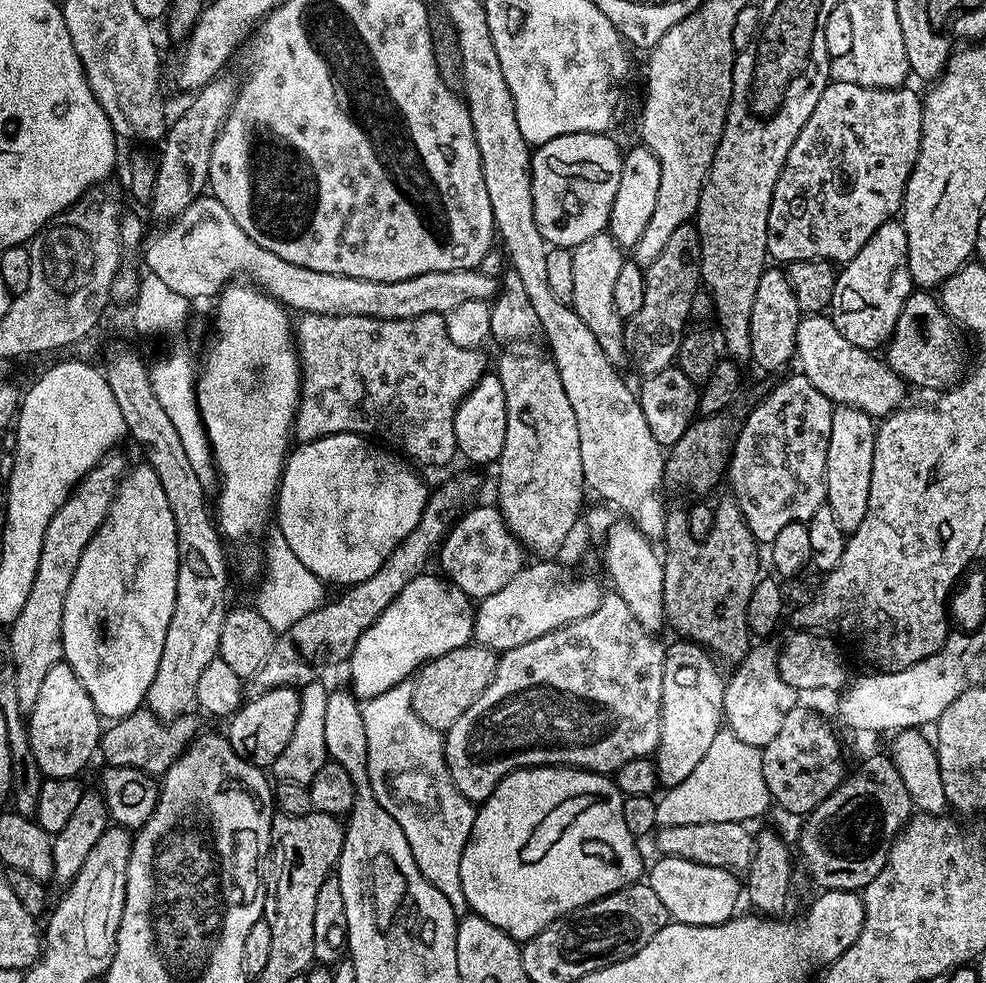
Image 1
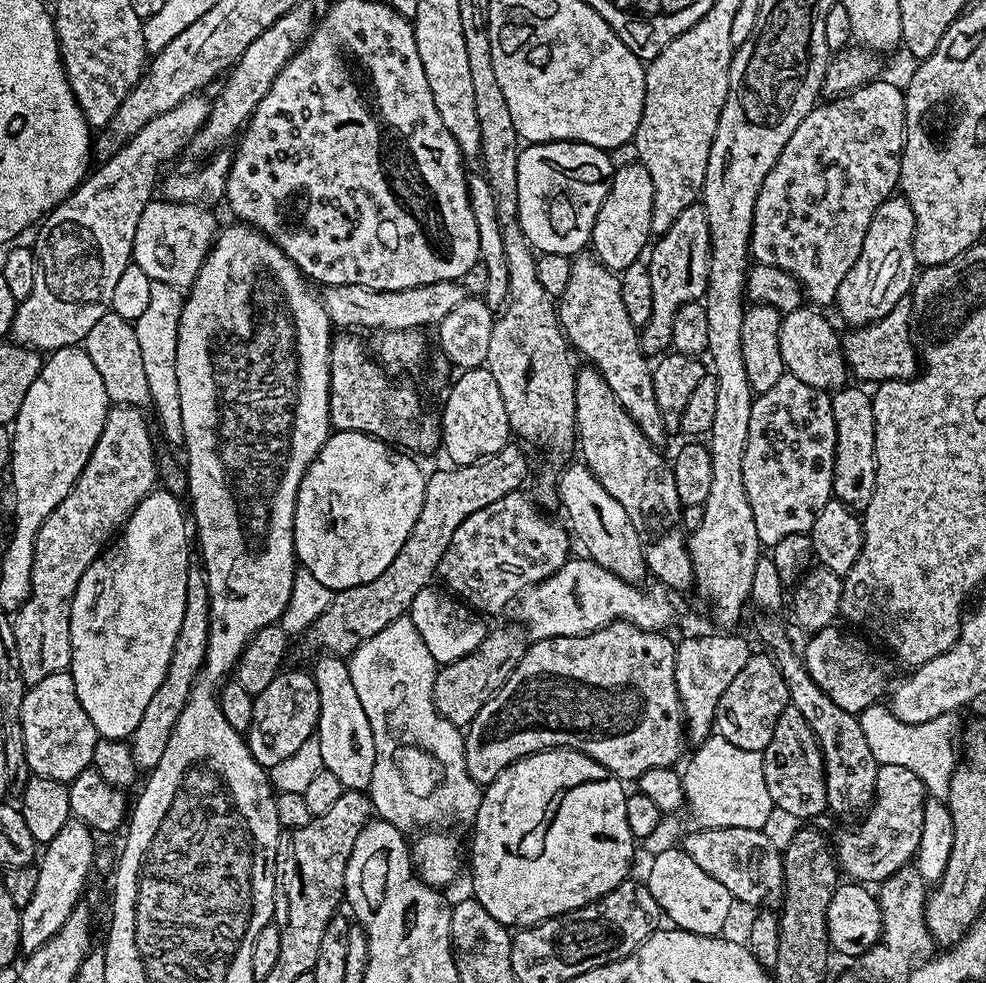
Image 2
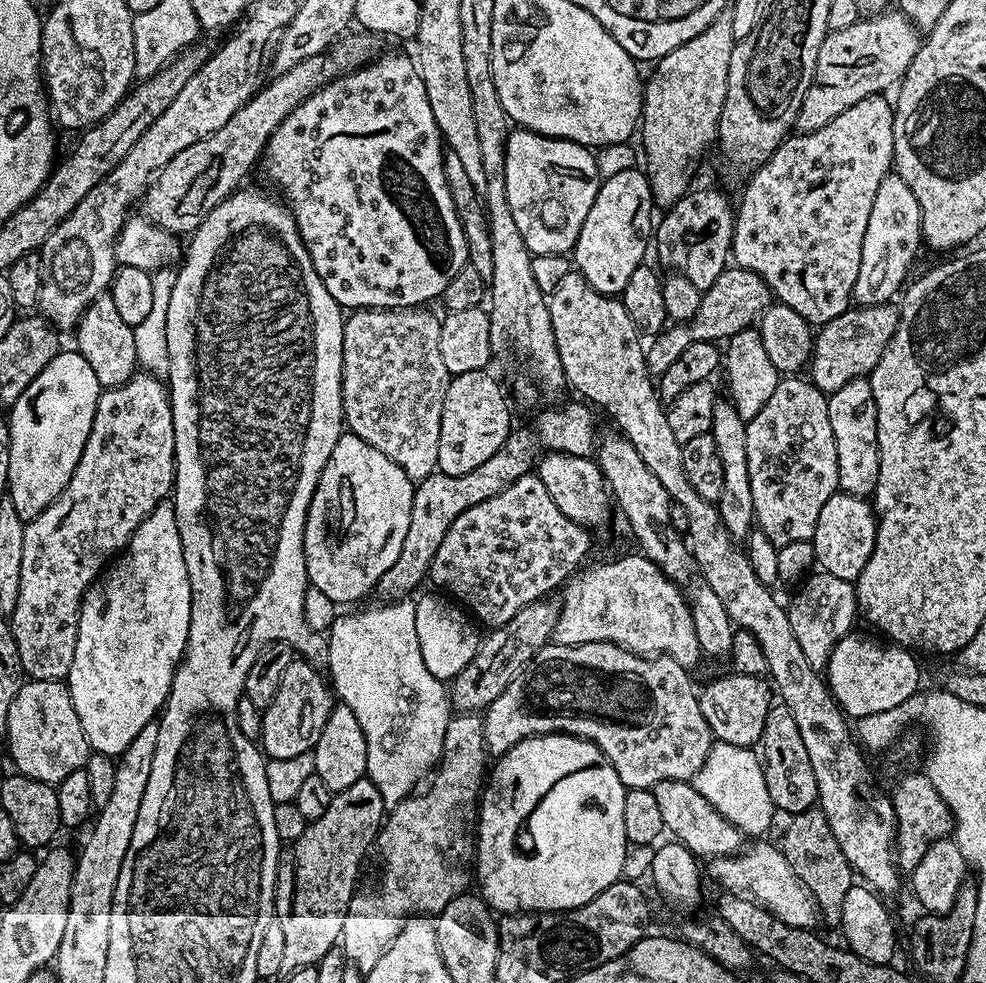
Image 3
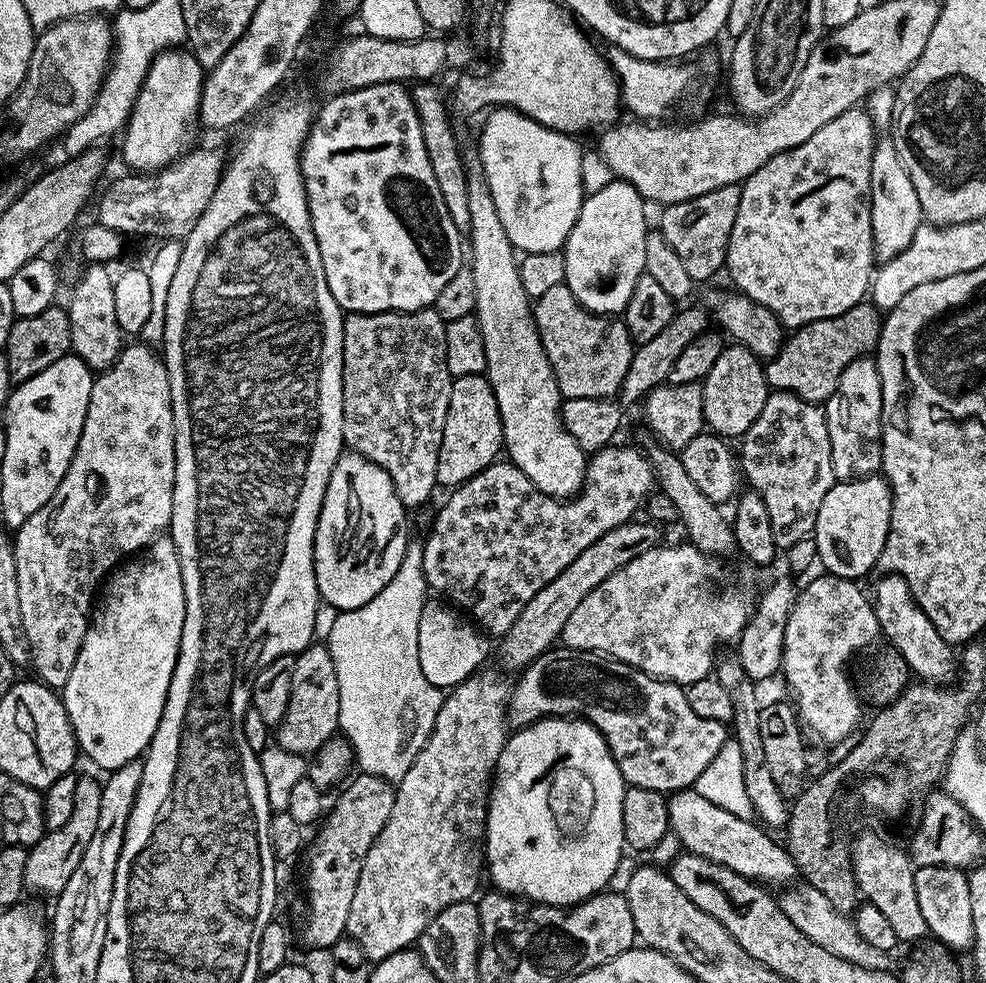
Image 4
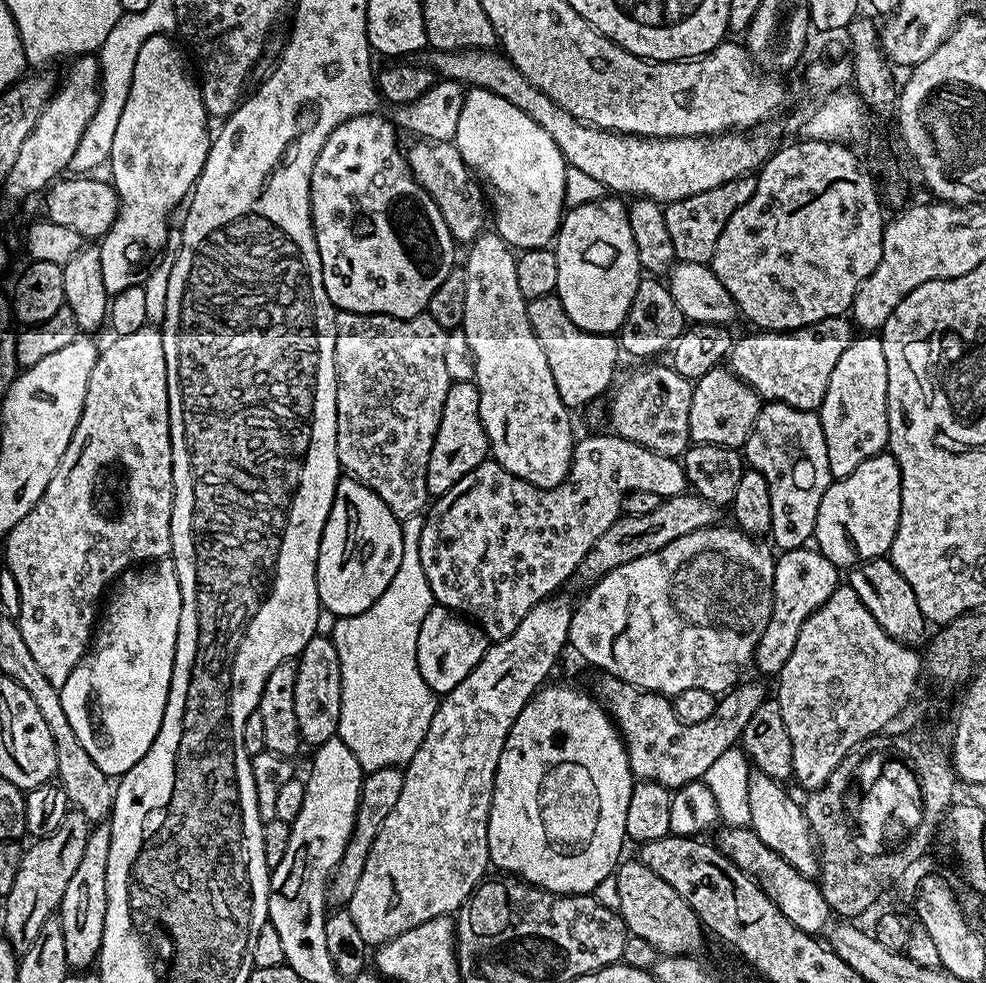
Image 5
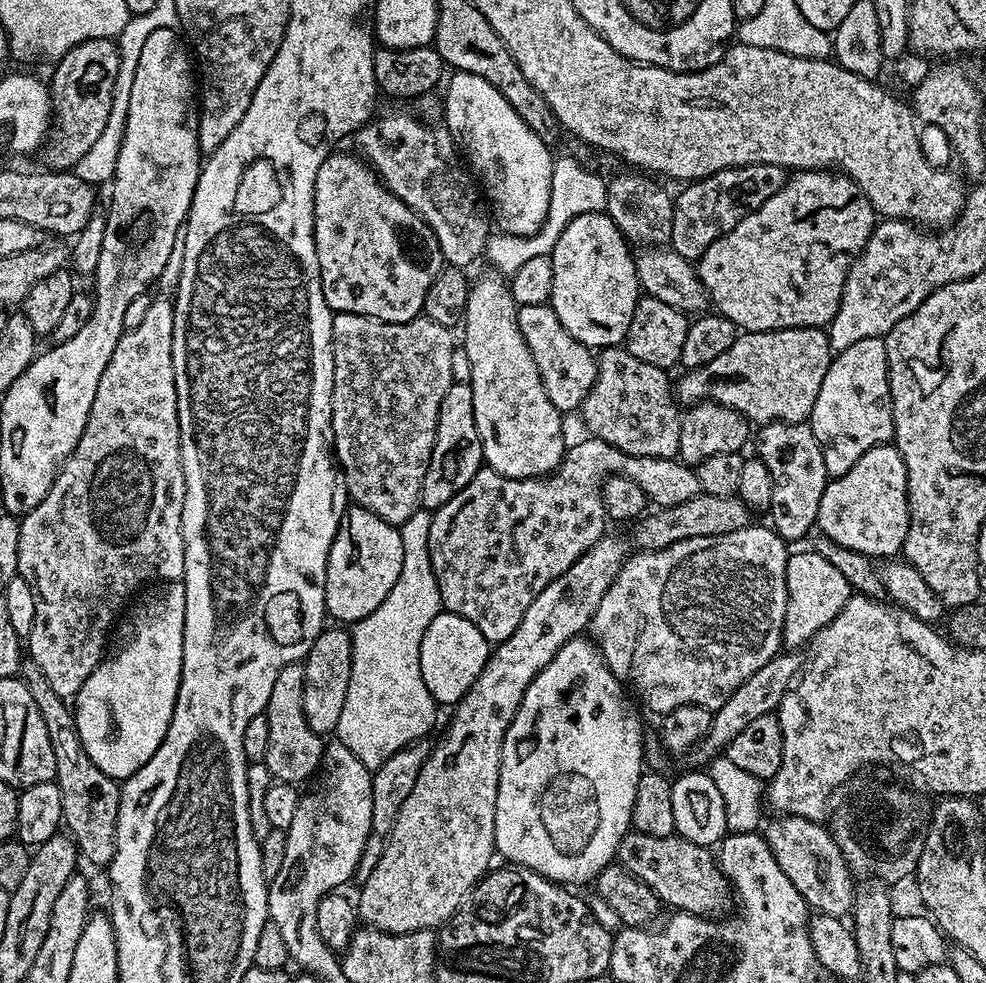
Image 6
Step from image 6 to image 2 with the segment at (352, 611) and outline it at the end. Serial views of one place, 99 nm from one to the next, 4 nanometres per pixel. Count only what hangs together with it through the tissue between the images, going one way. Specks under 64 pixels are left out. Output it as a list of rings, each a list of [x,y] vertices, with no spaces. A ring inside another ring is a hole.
[[[333,431],[327,442],[318,450],[316,457],[309,462],[306,474],[298,486],[298,498],[294,506],[294,550],[299,567],[310,570],[310,574],[314,574],[314,578],[318,578],[322,586],[331,588],[333,593],[341,592],[350,586],[362,586],[362,582],[378,578],[378,574],[382,574],[382,570],[386,570],[386,566],[394,562],[398,550],[402,550],[402,542],[406,542],[410,530],[414,530],[414,522],[418,522],[418,510],[422,510],[426,472],[423,472],[411,458],[413,459],[407,451],[397,450],[391,443],[378,440],[375,436],[368,436],[364,432]]]

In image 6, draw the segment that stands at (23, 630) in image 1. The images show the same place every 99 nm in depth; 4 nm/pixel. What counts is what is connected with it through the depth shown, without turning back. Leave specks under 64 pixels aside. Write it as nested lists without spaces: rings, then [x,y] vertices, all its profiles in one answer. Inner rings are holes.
[[[160,294],[149,302],[146,316],[134,329],[125,331],[123,338],[114,346],[114,354],[110,354],[110,362],[106,370],[102,370],[102,378],[98,378],[98,390],[94,394],[94,406],[90,406],[90,414],[86,426],[82,430],[82,438],[78,446],[68,456],[68,460],[56,476],[54,486],[20,520],[18,534],[18,566],[17,573],[26,580],[34,596],[33,628],[26,639],[26,652],[32,655],[35,671],[44,676],[54,693],[63,698],[74,698],[82,688],[82,682],[105,659],[104,643],[108,640],[108,631],[120,611],[123,613],[124,600],[131,601],[137,595],[136,588],[148,584],[151,580],[176,582],[184,574],[184,539],[182,538],[182,502],[184,501],[184,471],[180,457],[180,427],[178,426],[178,394],[174,382],[174,362],[172,361],[172,343],[174,342],[174,310],[173,301],[167,295]]]

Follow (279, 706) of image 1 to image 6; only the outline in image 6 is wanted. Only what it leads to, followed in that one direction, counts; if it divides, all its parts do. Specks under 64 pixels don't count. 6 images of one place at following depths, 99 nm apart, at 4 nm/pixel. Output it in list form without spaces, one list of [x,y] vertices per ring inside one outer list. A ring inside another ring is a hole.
[[[328,626],[320,633],[310,646],[308,655],[304,657],[304,689],[302,690],[302,710],[306,714],[306,722],[310,730],[314,730],[321,738],[336,732],[342,706],[346,701],[346,690],[350,684],[352,669],[352,633],[340,626]]]

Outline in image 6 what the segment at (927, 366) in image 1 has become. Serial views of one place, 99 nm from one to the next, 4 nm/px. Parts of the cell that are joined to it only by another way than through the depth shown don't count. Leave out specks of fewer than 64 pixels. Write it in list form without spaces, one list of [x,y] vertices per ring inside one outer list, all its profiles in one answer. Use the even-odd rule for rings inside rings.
[[[824,328],[741,331],[726,354],[718,354],[714,362],[706,362],[701,368],[687,369],[685,376],[675,381],[674,395],[684,406],[706,400],[730,406],[756,426],[773,424],[775,420],[802,424],[812,415],[814,398],[822,390],[822,378],[826,378],[833,355]]]

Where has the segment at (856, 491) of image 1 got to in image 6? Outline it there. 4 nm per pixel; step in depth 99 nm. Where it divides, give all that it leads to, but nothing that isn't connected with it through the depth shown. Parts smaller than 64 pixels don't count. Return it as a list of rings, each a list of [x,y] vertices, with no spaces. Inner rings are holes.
[[[881,337],[862,338],[862,342],[854,342],[854,346],[833,355],[826,378],[822,378],[822,390],[814,398],[810,423],[822,450],[822,462],[826,462],[832,478],[846,474],[866,450],[893,439],[888,355]]]

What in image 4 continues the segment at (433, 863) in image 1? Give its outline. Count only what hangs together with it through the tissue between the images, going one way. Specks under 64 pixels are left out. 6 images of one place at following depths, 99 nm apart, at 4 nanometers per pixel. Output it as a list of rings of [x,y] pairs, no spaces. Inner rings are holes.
[[[412,538],[409,539],[408,549],[402,558],[402,566],[398,566],[394,578],[390,578],[390,582],[386,582],[383,590],[370,602],[363,604],[361,608],[355,608],[349,612],[337,611],[336,621],[326,641],[326,647],[330,650],[331,657],[334,661],[335,673],[338,677],[339,731],[350,744],[355,763],[361,767],[359,769],[365,775],[381,777],[383,780],[389,782],[399,782],[406,774],[406,770],[410,770],[414,758],[418,758],[422,746],[426,746],[426,742],[434,730],[434,722],[438,718],[438,710],[442,706],[445,698],[445,693],[441,689],[433,686],[426,678],[426,674],[422,671],[421,660],[418,658],[418,622],[422,618],[422,610],[426,603],[426,595],[424,596],[424,592],[427,593],[428,591],[428,580],[424,577],[424,545],[419,539],[416,541],[416,538]]]

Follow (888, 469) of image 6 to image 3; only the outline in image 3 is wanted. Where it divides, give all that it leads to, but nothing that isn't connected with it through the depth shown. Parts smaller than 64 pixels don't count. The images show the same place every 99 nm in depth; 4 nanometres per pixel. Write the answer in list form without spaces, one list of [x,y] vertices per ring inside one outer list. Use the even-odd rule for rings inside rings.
[[[837,491],[822,506],[822,514],[818,514],[818,526],[811,538],[815,563],[823,571],[834,574],[834,578],[855,582],[874,550],[877,519],[873,505],[865,497]]]

